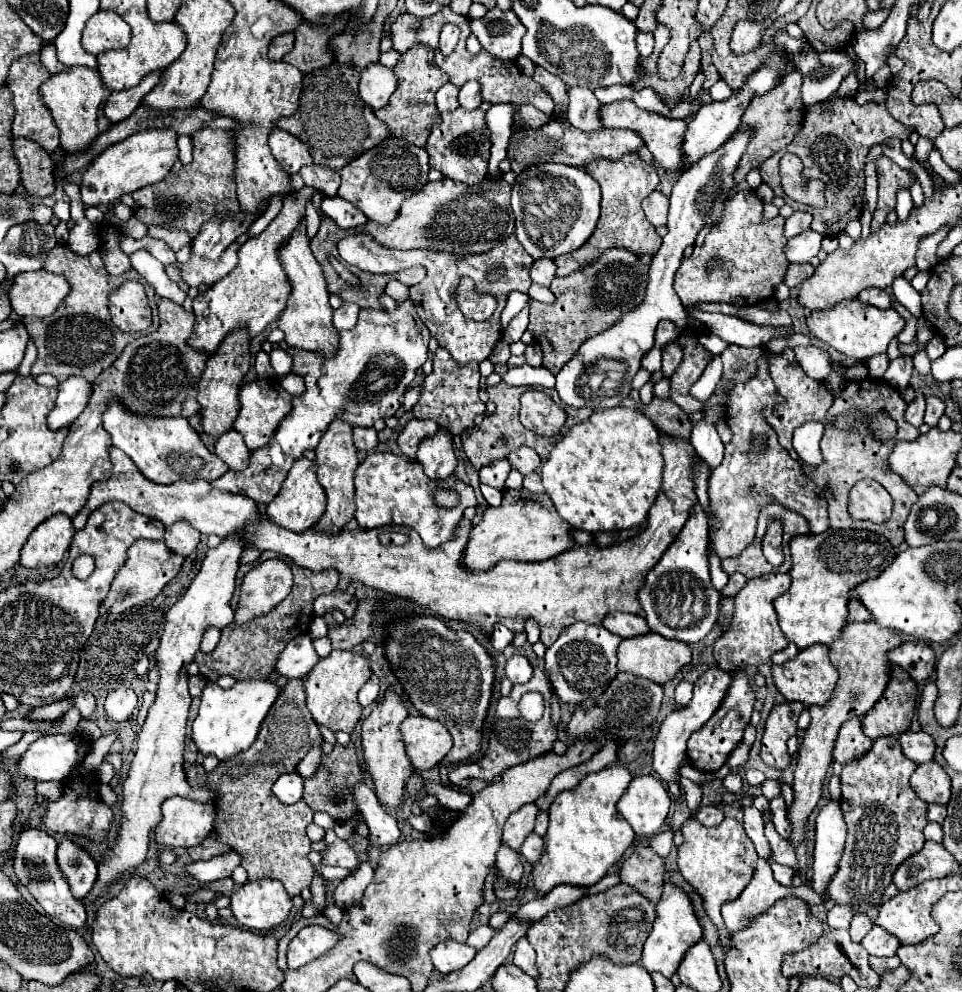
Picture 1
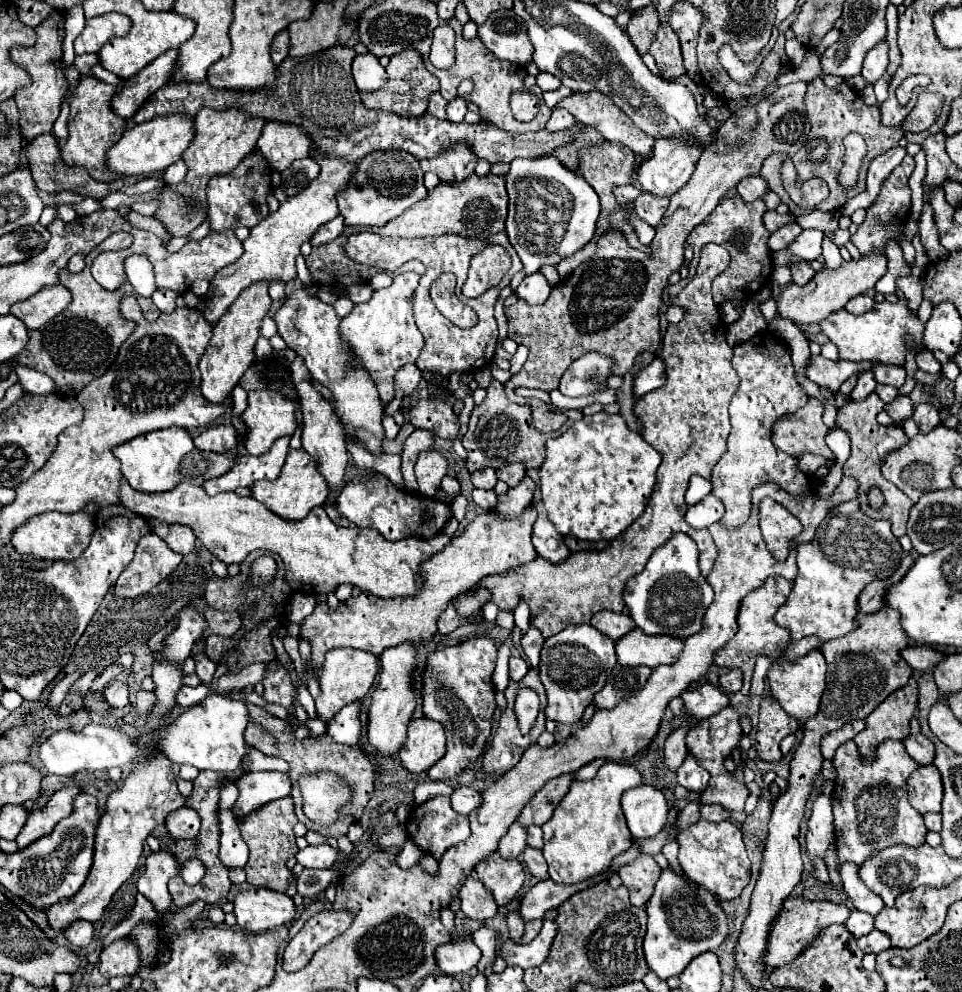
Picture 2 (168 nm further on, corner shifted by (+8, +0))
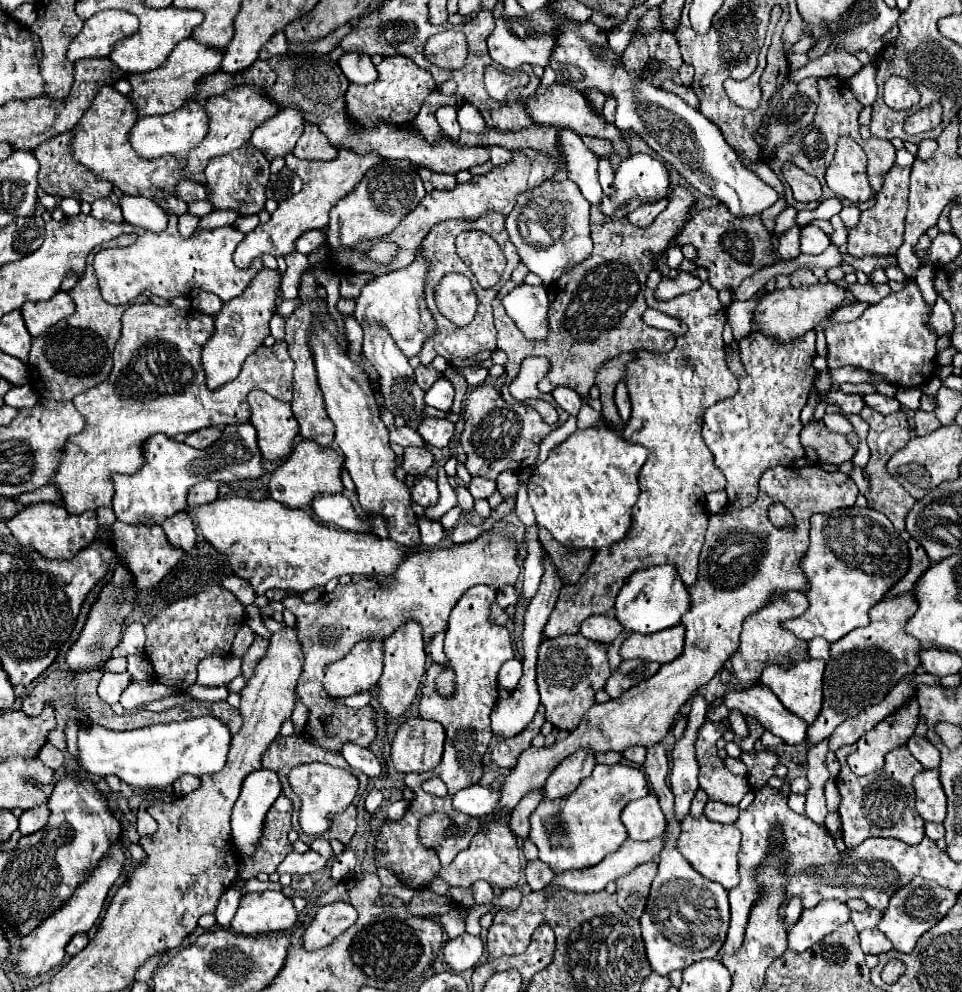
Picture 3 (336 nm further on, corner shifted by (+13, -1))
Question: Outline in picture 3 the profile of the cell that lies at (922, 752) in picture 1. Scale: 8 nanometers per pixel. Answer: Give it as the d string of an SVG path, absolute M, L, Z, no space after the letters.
M914 735L906 747L922 763L924 769L936 769L940 765L940 751L932 743L928 743L926 737Z

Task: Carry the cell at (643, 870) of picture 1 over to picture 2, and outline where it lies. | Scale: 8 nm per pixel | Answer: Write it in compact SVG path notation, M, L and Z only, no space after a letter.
M639 854L629 866L621 866L617 874L621 876L623 886L631 894L631 904L643 908L653 894L653 886L659 880L661 868L653 860L653 856Z

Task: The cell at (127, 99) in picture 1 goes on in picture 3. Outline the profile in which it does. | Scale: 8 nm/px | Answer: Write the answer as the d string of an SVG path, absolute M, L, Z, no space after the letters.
M184 39L182 43L178 43L172 49L172 53L168 55L168 59L162 67L158 67L154 71L134 73L134 75L126 77L132 85L132 91L130 91L128 99L136 107L138 117L164 115L164 113L176 111L178 107L182 107L186 103L186 99L190 95L196 93L196 79L202 79L204 75L210 75L212 71L218 71L220 61L222 61L220 51L204 47L202 43L196 43L194 39Z

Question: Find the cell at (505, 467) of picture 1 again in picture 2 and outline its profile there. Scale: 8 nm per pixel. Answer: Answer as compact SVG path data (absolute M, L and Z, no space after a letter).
M477 470L471 474L471 482L475 488L483 488L483 490L491 490L495 484L497 484L497 476L495 476L495 470Z

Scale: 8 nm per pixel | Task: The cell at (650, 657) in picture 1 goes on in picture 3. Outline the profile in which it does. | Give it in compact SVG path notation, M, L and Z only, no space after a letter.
M684 625L664 629L652 635L632 633L620 647L622 659L644 659L660 665L674 661L684 647Z

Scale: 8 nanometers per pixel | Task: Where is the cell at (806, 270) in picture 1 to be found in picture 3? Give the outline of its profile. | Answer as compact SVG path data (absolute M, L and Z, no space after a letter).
M798 269L790 275L790 285L792 287L802 287L802 285L812 285L818 283L818 277L810 269Z

